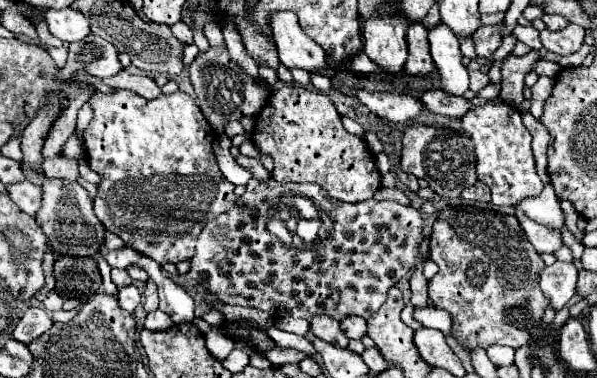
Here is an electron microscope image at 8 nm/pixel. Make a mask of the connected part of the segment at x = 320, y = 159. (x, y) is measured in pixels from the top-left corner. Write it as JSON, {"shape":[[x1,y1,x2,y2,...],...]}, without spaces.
{"shape":[[284,85,282,89,276,89,270,95,270,99,266,101,264,109,260,111,260,115,256,119,252,141,256,143,256,147,262,153,266,153,274,159,272,177,280,183,288,183,288,181,316,183,322,189,326,189,330,197,340,199,340,201,348,201,348,203,366,201,380,187,380,171,376,169,374,153,368,149,368,145,362,143,356,135,348,133,342,127,340,115,336,111,334,103,326,95,310,91,302,85]]}

